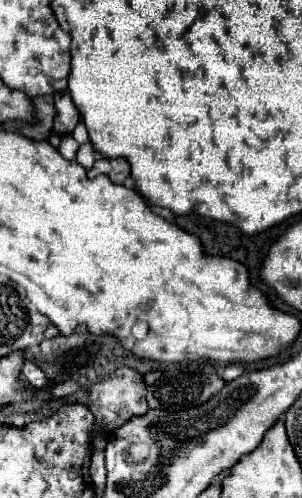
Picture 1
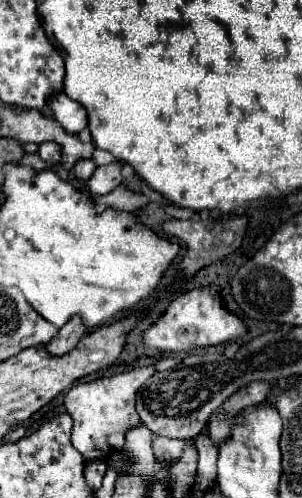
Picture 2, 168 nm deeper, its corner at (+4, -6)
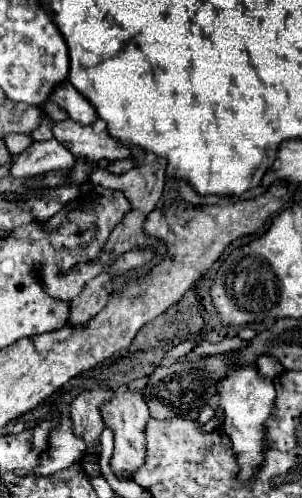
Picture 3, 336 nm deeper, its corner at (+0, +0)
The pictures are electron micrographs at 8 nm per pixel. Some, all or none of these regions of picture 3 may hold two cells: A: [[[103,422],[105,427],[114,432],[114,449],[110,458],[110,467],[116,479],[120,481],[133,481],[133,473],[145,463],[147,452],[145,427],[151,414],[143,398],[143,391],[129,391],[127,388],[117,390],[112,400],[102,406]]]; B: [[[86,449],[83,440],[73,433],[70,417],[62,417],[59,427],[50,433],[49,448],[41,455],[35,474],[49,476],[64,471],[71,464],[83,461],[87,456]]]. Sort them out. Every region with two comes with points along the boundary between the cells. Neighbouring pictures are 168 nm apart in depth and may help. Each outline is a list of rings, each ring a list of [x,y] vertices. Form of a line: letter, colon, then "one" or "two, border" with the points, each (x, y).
A: one
B: one

